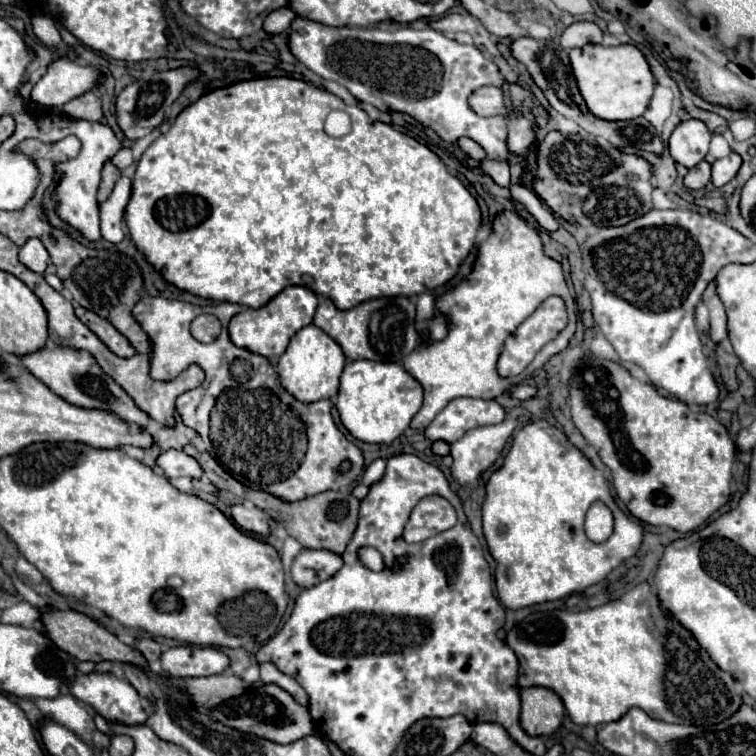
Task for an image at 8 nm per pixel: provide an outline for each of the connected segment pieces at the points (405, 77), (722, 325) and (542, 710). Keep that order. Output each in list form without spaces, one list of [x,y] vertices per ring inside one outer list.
[[[296,17],[294,23],[290,25],[290,49],[292,49],[292,53],[296,55],[296,59],[302,61],[310,71],[318,73],[320,77],[324,77],[324,79],[328,79],[328,81],[336,81],[336,83],[344,85],[356,99],[366,101],[366,103],[372,103],[376,109],[380,109],[380,111],[384,111],[384,113],[386,113],[386,111],[402,111],[402,113],[408,113],[408,115],[412,115],[416,121],[420,121],[422,125],[426,125],[426,127],[430,127],[432,131],[436,131],[436,133],[438,133],[444,141],[448,141],[448,143],[458,141],[458,137],[462,137],[462,135],[464,135],[464,137],[470,137],[470,139],[474,139],[476,143],[480,143],[480,145],[484,147],[484,151],[486,151],[486,155],[488,155],[490,159],[506,161],[506,159],[508,159],[508,145],[506,145],[508,127],[506,127],[506,117],[480,117],[480,115],[476,115],[476,113],[468,107],[468,97],[470,97],[470,93],[476,91],[478,87],[484,87],[484,85],[502,85],[502,77],[500,77],[498,67],[496,67],[490,59],[486,59],[478,47],[466,45],[466,43],[458,43],[458,41],[454,41],[454,39],[448,39],[442,31],[438,31],[438,29],[434,29],[434,27],[430,25],[432,21],[436,20],[422,18],[412,23],[398,23],[387,20],[376,24],[372,29],[362,29],[362,27],[354,27],[354,29],[352,29],[349,26],[330,27],[328,25],[322,25],[322,23],[316,23],[316,21],[310,21],[310,19],[304,19],[304,17]]]
[[[714,283],[708,285],[708,289],[704,291],[704,299],[702,299],[710,311],[710,337],[716,345],[720,345],[726,337],[728,337],[728,325],[726,325],[726,313],[724,313],[724,305],[720,301],[720,297],[714,291]]]
[[[546,687],[522,689],[522,711],[520,725],[532,737],[552,735],[564,717],[562,699]]]

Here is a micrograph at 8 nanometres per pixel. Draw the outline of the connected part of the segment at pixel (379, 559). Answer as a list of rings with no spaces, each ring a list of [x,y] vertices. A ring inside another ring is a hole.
[[[362,547],[358,555],[360,555],[360,561],[362,561],[368,569],[372,569],[372,571],[380,571],[380,569],[386,567],[384,557],[380,555],[380,551],[376,551],[376,549],[372,549],[372,547]]]

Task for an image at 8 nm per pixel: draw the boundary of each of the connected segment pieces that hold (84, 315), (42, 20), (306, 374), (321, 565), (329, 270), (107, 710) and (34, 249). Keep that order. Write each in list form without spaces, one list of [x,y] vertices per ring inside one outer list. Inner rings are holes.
[[[76,307],[76,317],[78,317],[82,323],[86,323],[116,355],[120,355],[120,357],[132,357],[132,355],[138,353],[138,351],[130,345],[130,341],[128,341],[112,323],[108,323],[106,319],[102,319],[100,315],[96,315],[94,311],[84,309],[84,307]]]
[[[34,15],[32,17],[32,29],[34,29],[36,37],[50,47],[54,47],[62,41],[56,23],[58,23],[58,19],[50,17],[50,15]]]
[[[308,325],[308,327],[302,327],[290,339],[288,349],[278,359],[278,375],[280,375],[282,387],[290,395],[300,399],[302,403],[314,403],[320,399],[336,397],[338,383],[340,383],[338,379],[342,375],[344,363],[346,363],[346,357],[342,353],[340,345],[330,335],[320,331],[316,325]]]
[[[302,549],[294,559],[290,575],[300,587],[314,587],[332,577],[342,565],[342,557],[324,549]]]
[[[272,77],[240,81],[230,87],[216,89],[186,107],[176,117],[170,131],[162,133],[140,157],[134,175],[132,197],[126,207],[126,223],[136,247],[164,275],[164,279],[178,289],[190,291],[204,299],[230,301],[258,309],[266,305],[272,297],[276,297],[284,287],[306,285],[314,293],[332,299],[336,307],[344,311],[368,299],[396,295],[412,297],[446,285],[458,273],[460,263],[470,255],[474,247],[474,239],[482,223],[482,211],[472,193],[454,175],[448,173],[442,159],[426,145],[396,131],[386,123],[370,121],[370,117],[362,109],[346,105],[342,99],[324,89],[290,77]],[[334,109],[346,111],[352,119],[352,131],[344,137],[330,137],[324,133],[326,115]]]
[[[90,673],[90,675],[82,675],[82,677],[74,677],[70,681],[70,693],[90,705],[94,711],[98,711],[106,721],[112,723],[122,723],[122,725],[144,725],[148,719],[148,713],[142,705],[140,695],[136,693],[136,689],[128,683],[128,681],[120,681],[116,679],[112,673]]]
[[[28,239],[22,247],[20,247],[20,261],[32,269],[34,273],[44,273],[46,269],[46,263],[48,263],[48,251],[46,247],[42,245],[40,239]]]

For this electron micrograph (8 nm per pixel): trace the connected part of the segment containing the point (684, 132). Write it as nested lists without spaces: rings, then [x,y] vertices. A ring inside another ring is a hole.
[[[688,119],[688,121],[682,121],[672,131],[670,141],[668,141],[668,149],[670,149],[670,155],[676,163],[690,169],[706,157],[710,139],[712,139],[712,133],[704,125],[704,121]]]

